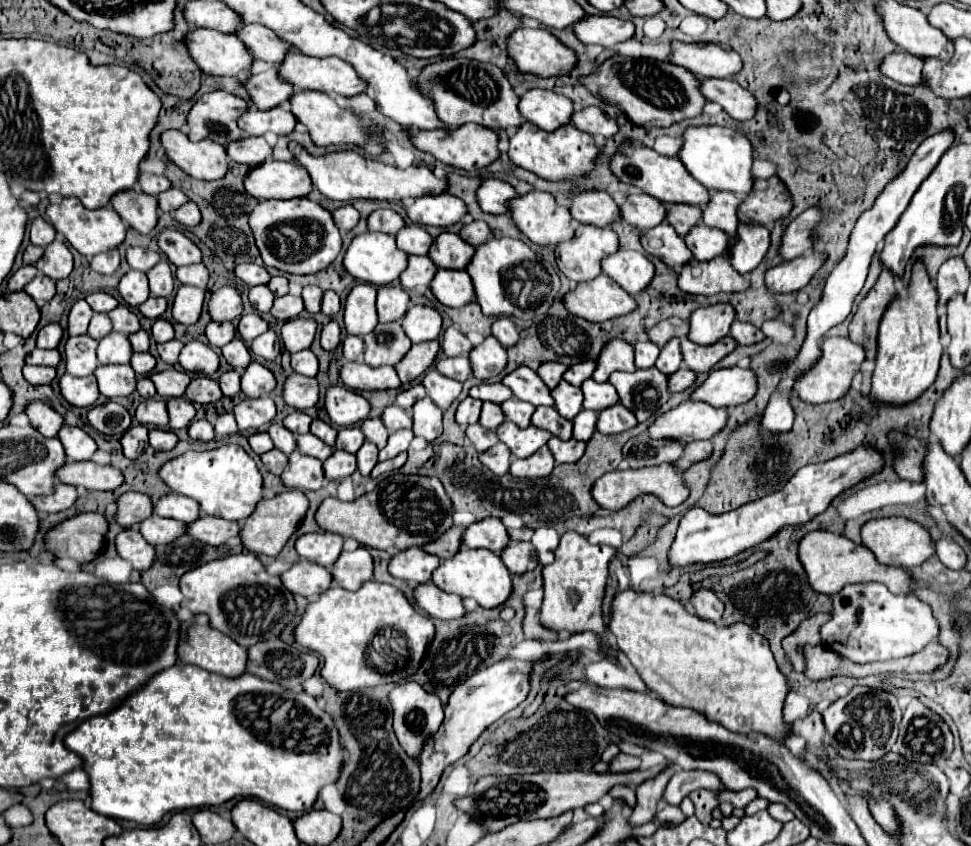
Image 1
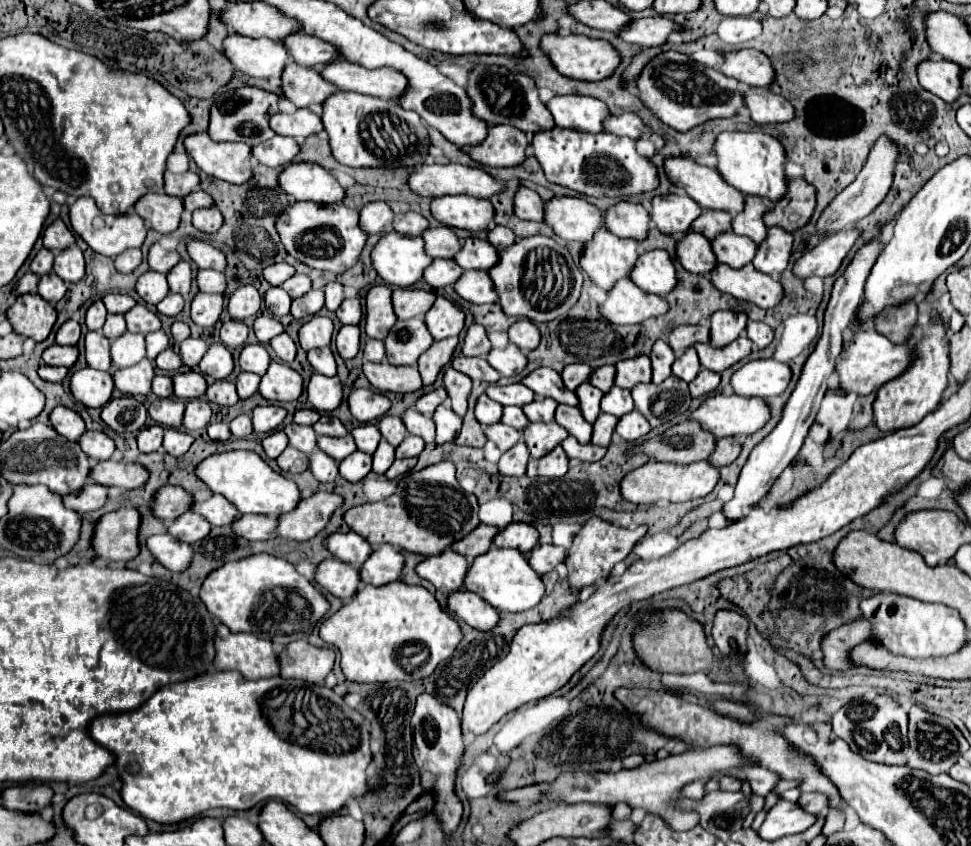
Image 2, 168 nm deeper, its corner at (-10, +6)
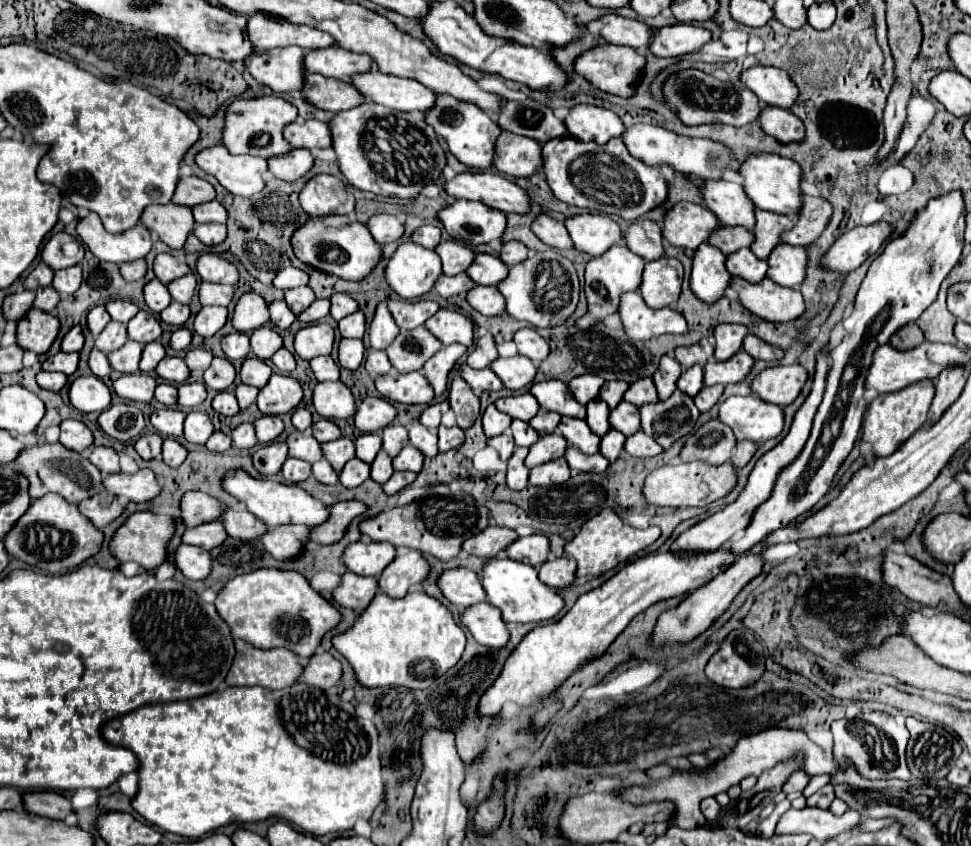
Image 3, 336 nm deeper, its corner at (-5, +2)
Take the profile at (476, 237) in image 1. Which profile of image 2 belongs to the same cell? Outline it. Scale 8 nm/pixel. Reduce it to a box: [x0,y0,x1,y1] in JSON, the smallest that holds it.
[488,224,516,250]

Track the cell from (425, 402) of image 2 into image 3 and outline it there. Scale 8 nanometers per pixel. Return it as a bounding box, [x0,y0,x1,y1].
[421,402,449,430]

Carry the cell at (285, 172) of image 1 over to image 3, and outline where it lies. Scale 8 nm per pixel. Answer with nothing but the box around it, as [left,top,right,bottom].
[299,174,355,216]

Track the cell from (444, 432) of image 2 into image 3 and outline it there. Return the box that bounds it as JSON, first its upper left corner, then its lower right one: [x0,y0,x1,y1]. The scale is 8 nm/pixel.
[439,426,465,452]

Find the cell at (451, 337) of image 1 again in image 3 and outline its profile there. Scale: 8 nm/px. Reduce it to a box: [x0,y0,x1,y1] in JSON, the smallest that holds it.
[467,332,499,368]

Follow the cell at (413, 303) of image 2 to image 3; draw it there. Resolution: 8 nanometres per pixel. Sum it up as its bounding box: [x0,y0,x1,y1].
[389,300,441,330]

